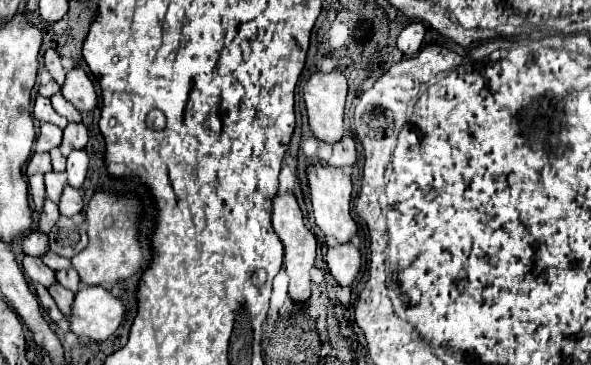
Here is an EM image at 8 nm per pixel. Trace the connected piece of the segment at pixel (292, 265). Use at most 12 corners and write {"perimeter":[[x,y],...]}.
{"perimeter":[[293,193],[273,199],[273,229],[295,305],[311,297],[317,239]]}

